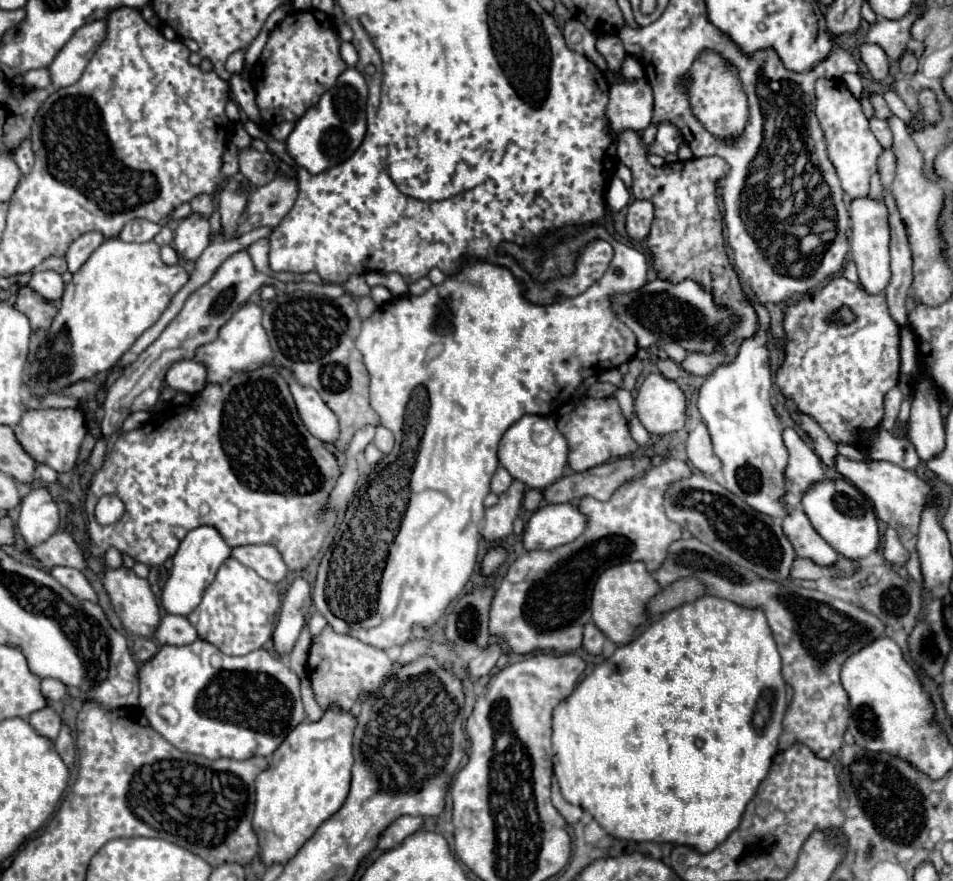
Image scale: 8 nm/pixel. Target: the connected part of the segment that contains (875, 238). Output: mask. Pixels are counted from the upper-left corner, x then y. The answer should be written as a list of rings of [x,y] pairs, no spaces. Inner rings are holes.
[[[854,198],[850,202],[850,252],[858,266],[858,276],[868,294],[880,294],[888,284],[890,274],[890,254],[888,254],[888,240],[890,240],[890,226],[888,226],[888,208],[884,198]]]

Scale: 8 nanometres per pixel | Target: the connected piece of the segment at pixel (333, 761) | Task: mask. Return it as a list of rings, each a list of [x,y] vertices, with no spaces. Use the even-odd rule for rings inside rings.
[[[336,704],[328,706],[328,710],[318,722],[304,720],[302,724],[298,724],[276,748],[268,768],[256,778],[256,810],[252,824],[262,846],[262,860],[266,864],[272,862],[286,864],[316,832],[316,828],[344,804],[350,790],[350,770],[354,764],[352,756],[354,728],[356,728],[356,716],[352,716],[352,712],[346,712]]]

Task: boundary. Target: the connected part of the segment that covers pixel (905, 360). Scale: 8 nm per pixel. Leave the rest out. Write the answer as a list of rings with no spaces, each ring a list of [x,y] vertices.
[[[904,326],[902,328],[902,342],[900,342],[900,356],[902,356],[902,372],[912,374],[918,364],[918,344],[914,332]]]

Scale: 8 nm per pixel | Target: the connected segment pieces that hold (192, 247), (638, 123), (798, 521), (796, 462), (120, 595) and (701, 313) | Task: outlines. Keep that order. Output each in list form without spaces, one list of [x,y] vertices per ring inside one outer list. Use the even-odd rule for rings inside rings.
[[[192,212],[182,218],[174,232],[174,248],[184,260],[198,260],[210,244],[210,222],[204,214]]]
[[[614,82],[610,86],[606,122],[612,134],[624,130],[646,130],[652,124],[652,88],[648,82]]]
[[[790,510],[782,526],[784,526],[784,534],[788,534],[788,540],[792,542],[800,558],[808,558],[814,564],[826,568],[836,564],[838,552],[812,528],[810,520],[802,510]]]
[[[784,430],[784,444],[788,448],[788,468],[786,468],[786,496],[784,502],[790,508],[798,508],[802,496],[820,480],[824,480],[824,470],[820,458],[808,448],[802,438],[792,430]]]
[[[116,568],[116,570],[106,570],[102,582],[104,582],[104,588],[110,596],[110,602],[116,610],[116,614],[122,620],[122,626],[132,634],[138,634],[144,638],[154,638],[154,634],[160,626],[160,608],[158,608],[158,602],[150,590],[148,580],[138,578],[128,568]]]
[[[686,278],[678,284],[666,280],[652,280],[640,290],[614,294],[610,298],[612,310],[620,322],[624,322],[638,338],[640,348],[650,348],[658,342],[674,342],[686,352],[712,354],[722,342],[726,332],[732,332],[740,318],[722,304],[714,302],[714,294],[702,284]]]

